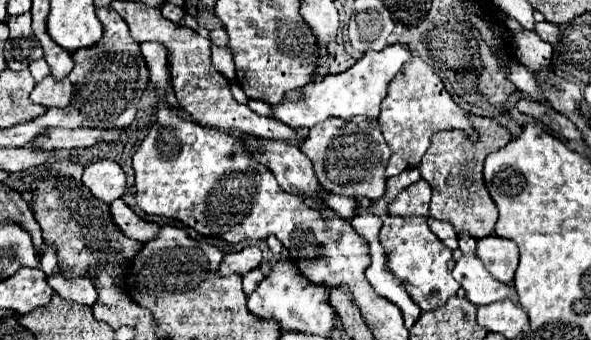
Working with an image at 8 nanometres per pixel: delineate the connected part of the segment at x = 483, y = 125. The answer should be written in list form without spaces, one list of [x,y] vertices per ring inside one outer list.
[[[469,115],[473,129],[479,133],[477,141],[471,141],[467,133],[461,129],[457,131],[443,131],[435,133],[431,137],[431,145],[425,153],[425,157],[419,163],[421,177],[431,185],[433,197],[431,197],[431,209],[429,215],[443,219],[453,225],[455,233],[471,233],[471,237],[487,237],[493,233],[495,221],[497,221],[497,205],[491,199],[485,181],[483,181],[483,163],[485,157],[503,145],[511,141],[511,133],[507,127],[499,125],[495,119],[489,117],[477,117]]]

